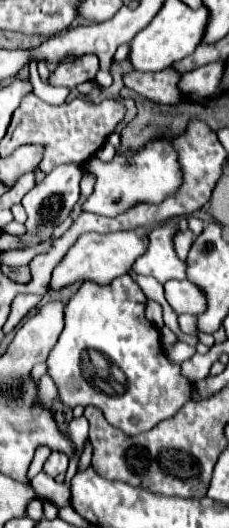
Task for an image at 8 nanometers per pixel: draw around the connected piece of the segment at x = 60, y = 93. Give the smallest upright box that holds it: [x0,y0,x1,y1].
[29,62,70,104]

